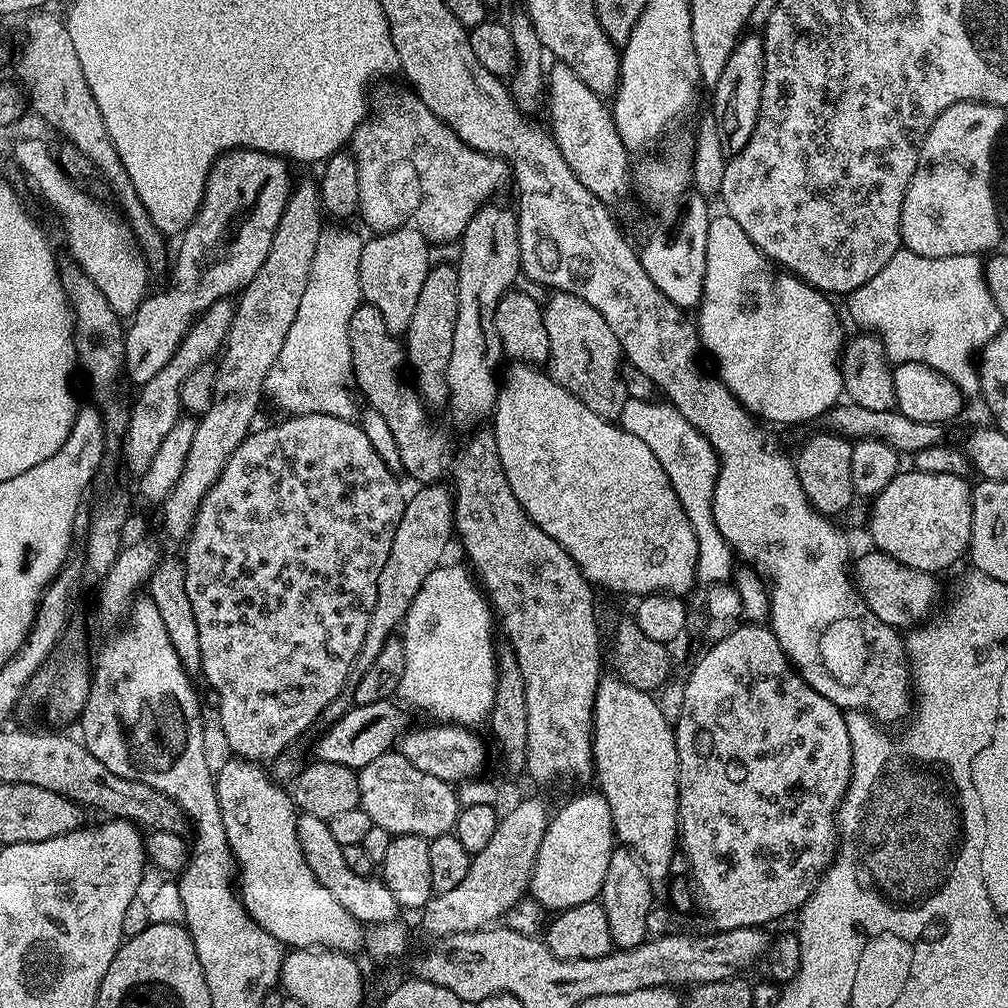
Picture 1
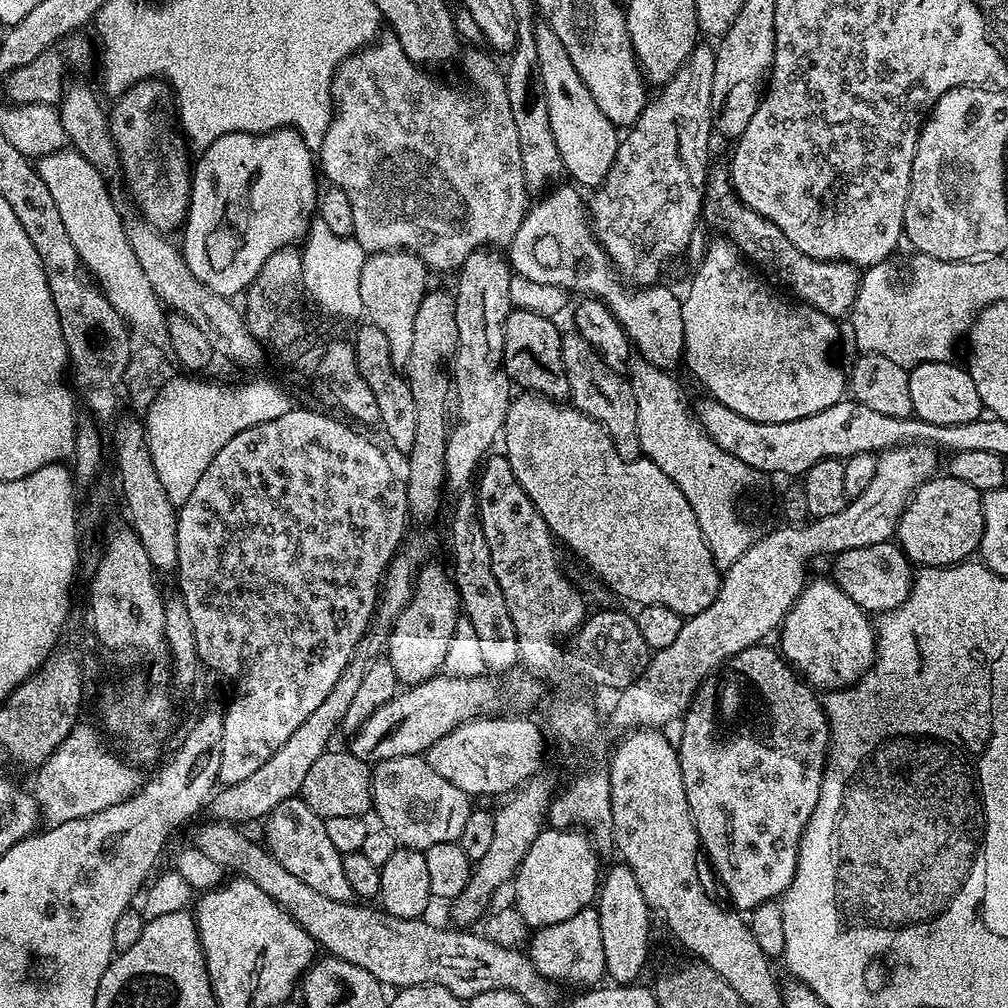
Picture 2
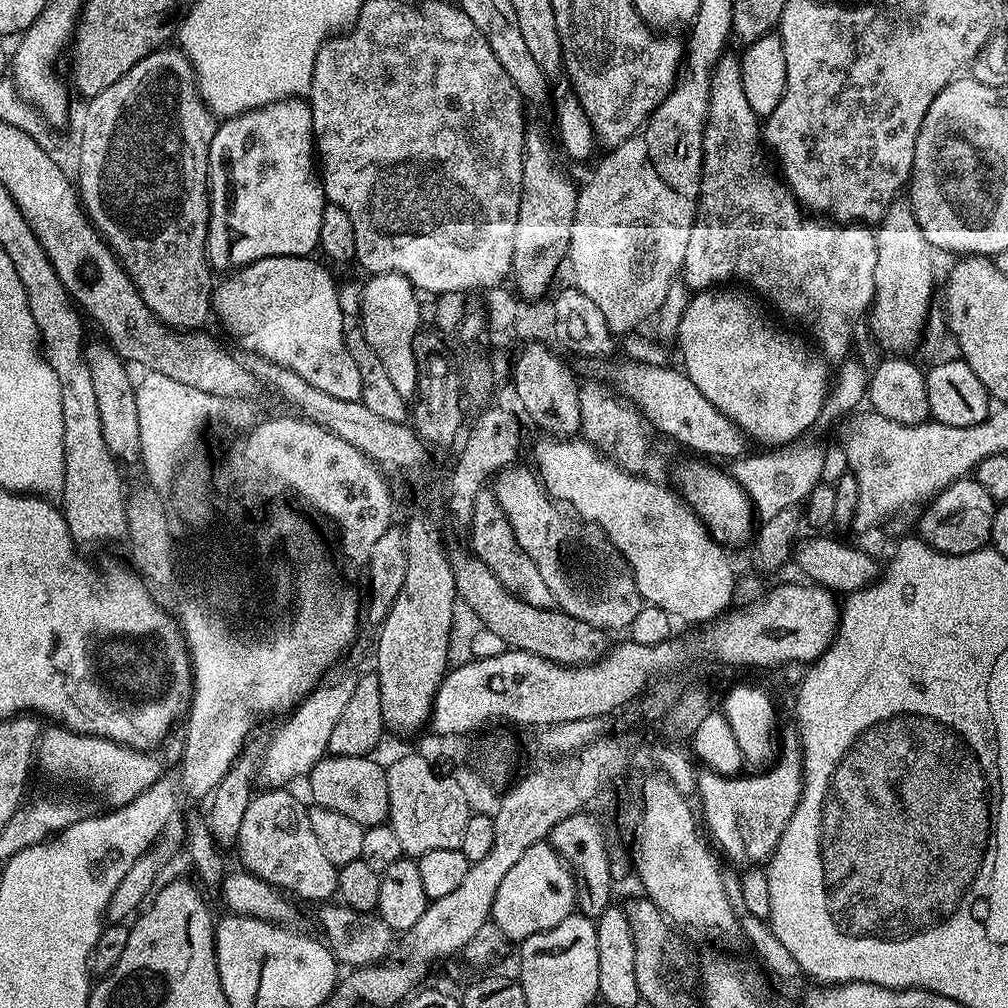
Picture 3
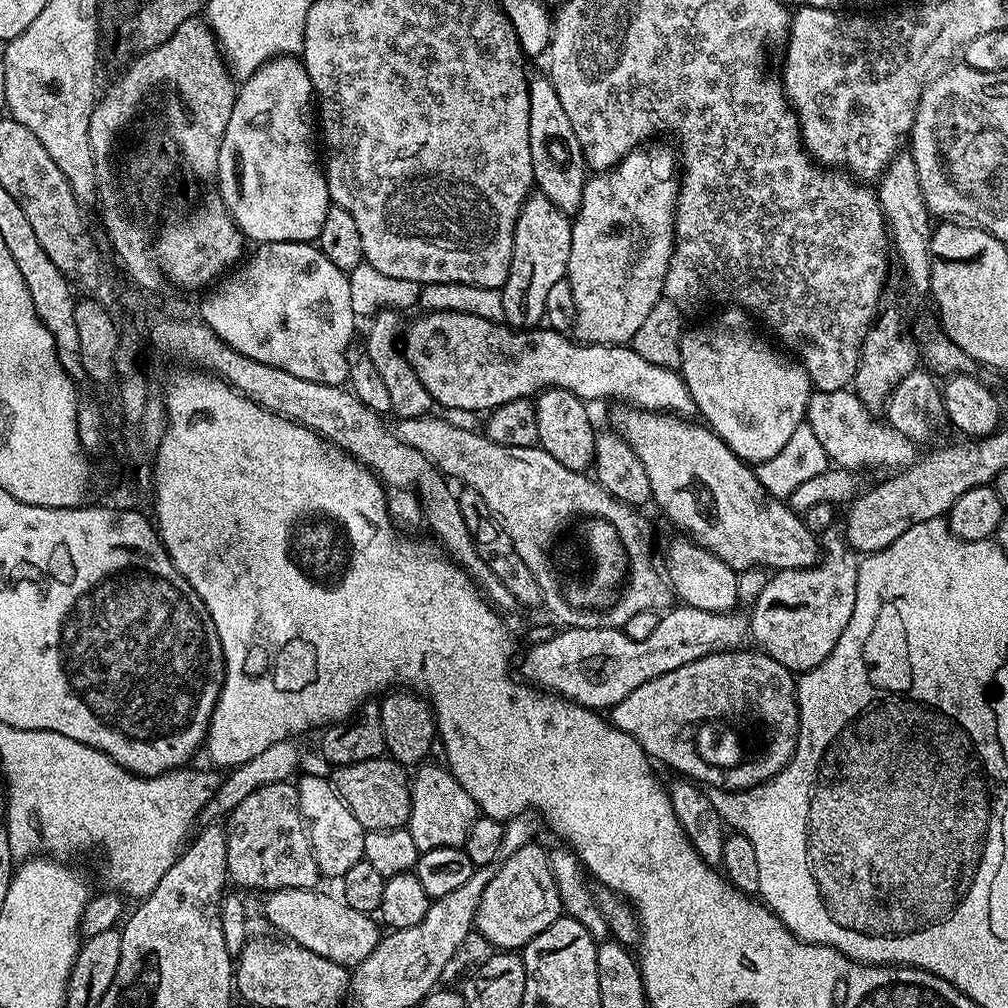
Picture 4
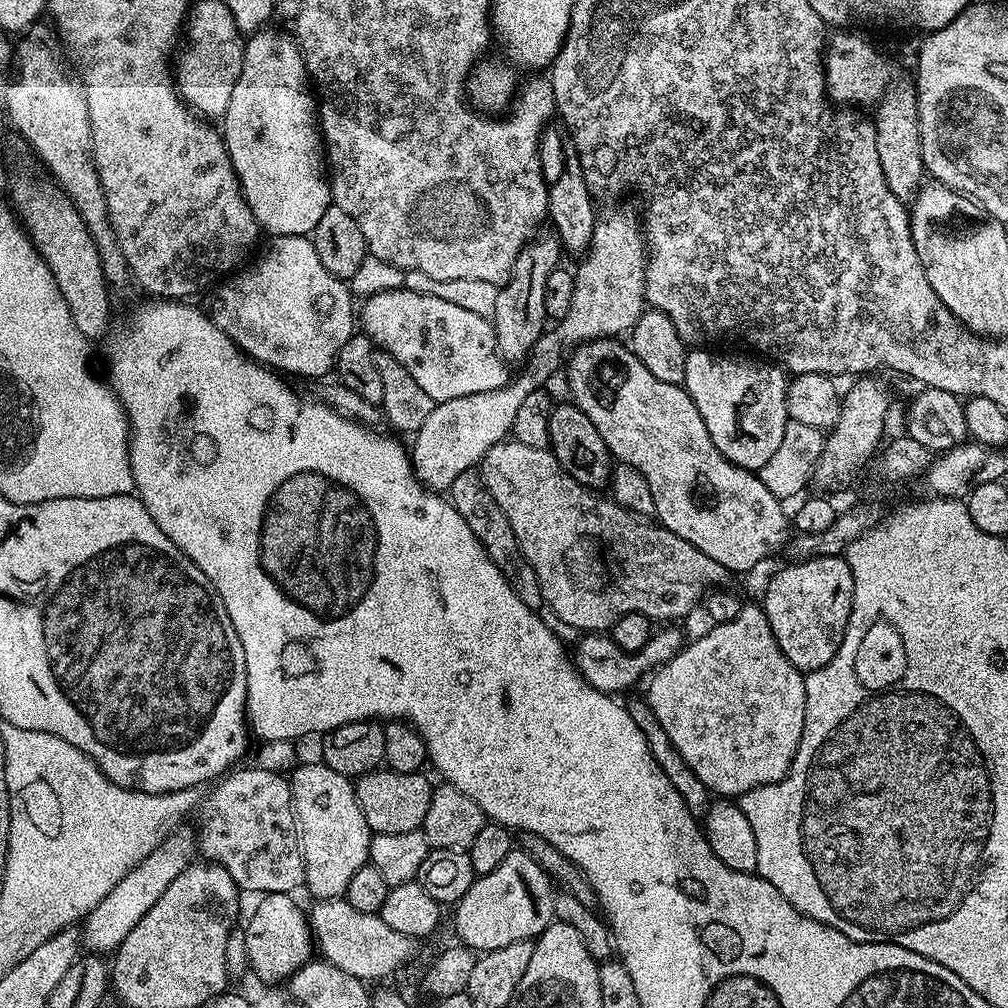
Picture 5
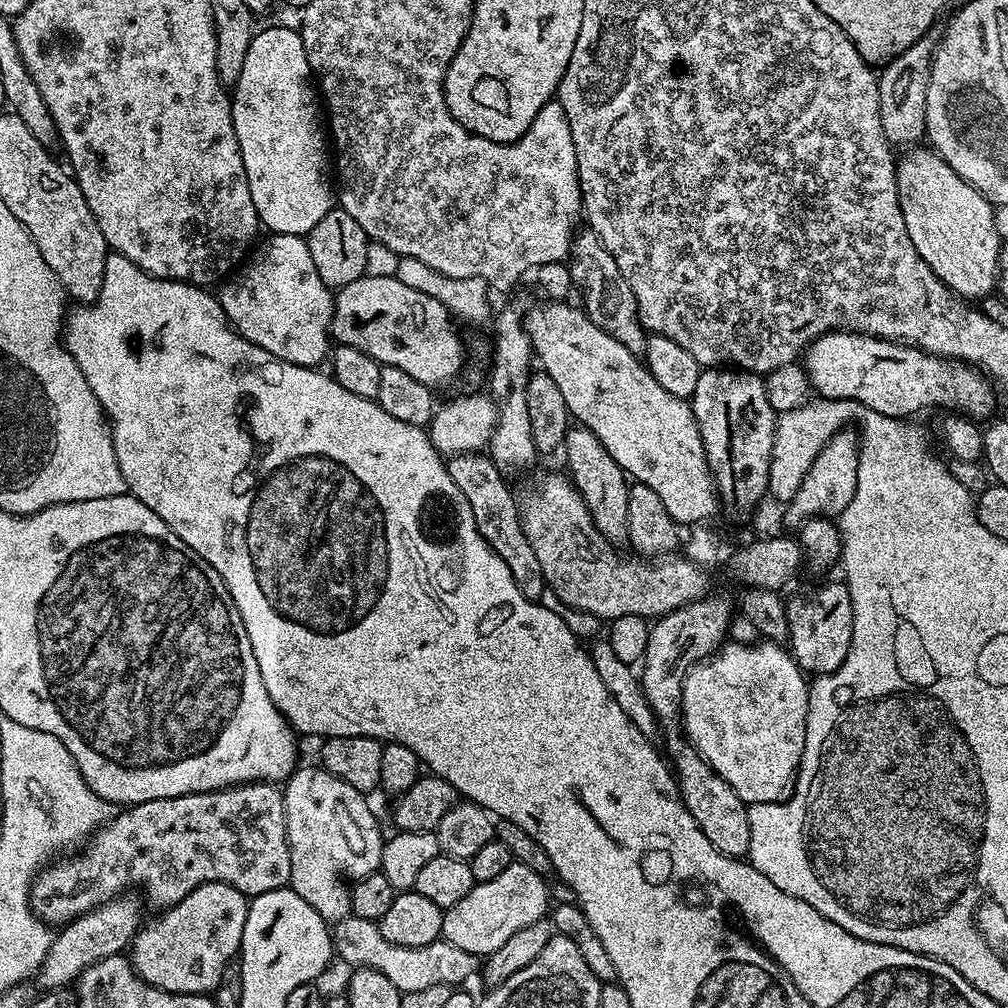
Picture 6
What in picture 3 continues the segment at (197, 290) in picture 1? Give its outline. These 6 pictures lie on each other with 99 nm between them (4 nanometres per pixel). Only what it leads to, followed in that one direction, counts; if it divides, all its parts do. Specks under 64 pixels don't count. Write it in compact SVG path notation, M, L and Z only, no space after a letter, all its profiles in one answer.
M289 98L267 104L244 112L240 116L225 119L217 127L214 142L210 142L208 155L208 205L210 218L208 219L208 262L220 274L228 274L233 270L245 268L248 264L258 262L262 258L271 256L312 256L320 247L320 231L322 230L322 210L326 203L321 173L318 171L317 161L314 159L314 137L312 134L312 106L307 99Z

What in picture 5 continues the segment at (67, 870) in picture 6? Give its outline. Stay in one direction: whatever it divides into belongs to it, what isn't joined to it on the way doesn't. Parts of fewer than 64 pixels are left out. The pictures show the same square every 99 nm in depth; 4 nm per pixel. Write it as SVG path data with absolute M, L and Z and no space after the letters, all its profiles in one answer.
M239 768L229 771L199 805L199 855L221 864L241 893L295 893L295 888L304 884L304 859L292 808L292 785L278 772Z

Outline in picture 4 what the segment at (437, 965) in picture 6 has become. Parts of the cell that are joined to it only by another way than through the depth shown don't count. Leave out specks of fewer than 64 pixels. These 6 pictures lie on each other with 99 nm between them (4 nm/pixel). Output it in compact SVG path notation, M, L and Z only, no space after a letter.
M278 888L264 899L264 914L267 920L282 933L291 943L319 954L322 958L347 968L355 968L366 959L380 941L382 930L379 923L366 912L354 910L341 897L322 892L320 888Z

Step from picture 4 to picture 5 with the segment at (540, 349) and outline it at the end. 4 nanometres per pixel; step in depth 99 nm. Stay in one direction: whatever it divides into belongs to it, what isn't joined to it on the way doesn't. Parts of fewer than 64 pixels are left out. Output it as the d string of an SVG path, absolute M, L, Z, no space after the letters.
M402 287L382 294L374 294L363 301L358 308L358 324L362 327L363 335L372 339L373 345L379 351L388 352L406 370L410 370L414 382L430 394L434 401L465 397L468 394L478 394L479 391L498 390L510 380L509 365L500 357L496 348L496 331L492 328L491 319L479 317L465 307L446 302L426 293L414 293Z

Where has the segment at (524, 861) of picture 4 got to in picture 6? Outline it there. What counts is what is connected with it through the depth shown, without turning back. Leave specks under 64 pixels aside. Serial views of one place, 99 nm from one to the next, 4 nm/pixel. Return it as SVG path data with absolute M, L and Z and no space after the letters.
M517 862L506 866L506 870L498 874L498 878L475 884L470 894L462 898L462 902L447 908L442 922L443 939L476 957L490 957L518 930L523 930L549 915L548 888L544 883L545 877L530 870L528 866Z

